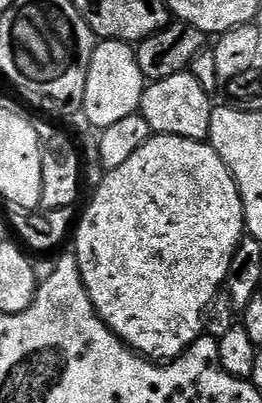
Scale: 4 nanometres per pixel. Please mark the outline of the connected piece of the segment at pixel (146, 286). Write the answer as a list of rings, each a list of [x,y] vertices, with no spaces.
[[[155,134],[128,162],[121,164],[121,168],[108,170],[102,176],[104,178],[100,180],[99,187],[96,188],[95,195],[87,206],[87,211],[81,214],[73,230],[73,238],[75,234],[73,253],[79,265],[81,280],[89,292],[89,300],[94,304],[99,319],[126,346],[131,347],[136,354],[141,354],[160,364],[170,362],[171,359],[181,356],[198,338],[204,337],[205,319],[209,314],[207,309],[210,308],[211,301],[224,289],[234,253],[237,252],[238,244],[245,235],[243,201],[235,183],[235,177],[231,175],[230,168],[221,160],[218,152],[207,142],[168,134]]]

